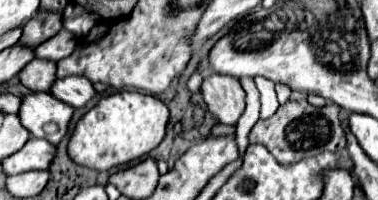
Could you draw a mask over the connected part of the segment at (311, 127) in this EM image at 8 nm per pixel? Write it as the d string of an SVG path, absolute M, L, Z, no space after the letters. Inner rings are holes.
M307 100L287 102L287 104L279 106L279 110L271 118L257 120L257 124L249 132L249 142L255 142L255 144L261 142L283 164L299 162L307 156L317 156L323 150L337 152L337 150L345 148L339 112L341 112L341 108L335 106L333 102L327 102L323 108L311 106Z

